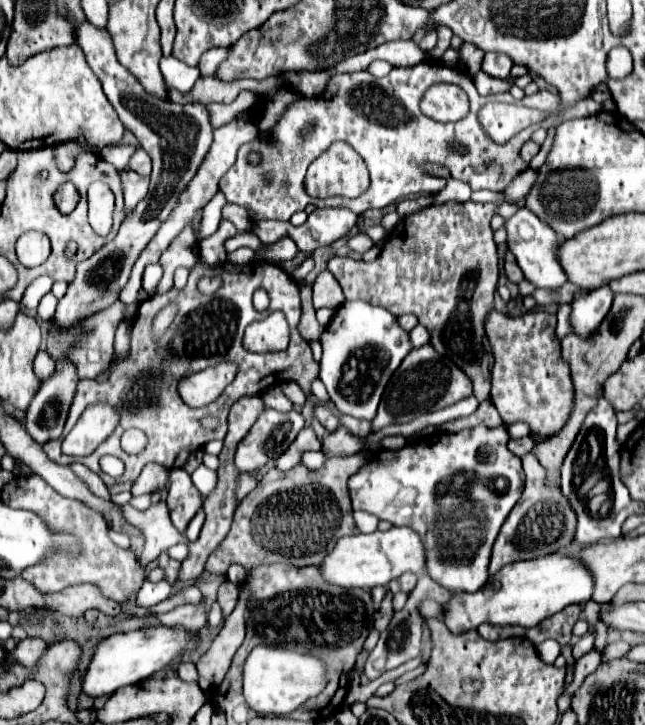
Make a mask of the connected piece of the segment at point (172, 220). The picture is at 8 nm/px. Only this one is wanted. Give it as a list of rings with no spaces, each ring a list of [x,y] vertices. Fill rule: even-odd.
[[[234,119],[230,123],[214,130],[214,143],[210,147],[210,153],[206,155],[206,161],[200,165],[198,173],[194,175],[194,181],[190,181],[186,193],[182,193],[182,201],[178,203],[178,209],[174,209],[174,213],[160,225],[158,233],[154,235],[154,239],[146,245],[146,249],[140,253],[138,261],[134,263],[132,267],[132,275],[130,275],[130,281],[126,283],[126,287],[122,289],[120,293],[120,301],[122,303],[138,303],[138,291],[140,291],[140,285],[142,285],[142,271],[148,263],[156,263],[160,253],[166,249],[166,245],[186,227],[190,225],[194,231],[198,229],[200,225],[200,217],[202,217],[202,207],[206,207],[206,203],[218,193],[218,181],[224,177],[224,173],[234,165],[236,161],[236,153],[240,149],[240,145],[244,143],[250,143],[258,137],[258,128],[254,122],[243,119]]]

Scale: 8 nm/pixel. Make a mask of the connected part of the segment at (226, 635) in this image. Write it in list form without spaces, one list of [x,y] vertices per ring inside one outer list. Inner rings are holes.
[[[244,583],[236,609],[226,617],[226,623],[220,629],[220,633],[216,635],[210,651],[196,663],[196,669],[200,673],[198,685],[204,691],[212,689],[214,685],[218,685],[218,681],[222,681],[222,677],[230,669],[230,663],[232,663],[236,649],[244,641],[244,633],[246,633],[244,613],[246,613],[246,603],[250,601],[250,597],[252,597],[250,585]]]

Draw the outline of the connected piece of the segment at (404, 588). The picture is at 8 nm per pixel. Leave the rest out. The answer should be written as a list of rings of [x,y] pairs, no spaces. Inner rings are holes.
[[[404,573],[402,577],[390,581],[388,589],[390,589],[392,593],[410,593],[410,591],[414,589],[414,585],[416,585],[416,579],[418,579],[418,577],[416,577],[414,573]]]

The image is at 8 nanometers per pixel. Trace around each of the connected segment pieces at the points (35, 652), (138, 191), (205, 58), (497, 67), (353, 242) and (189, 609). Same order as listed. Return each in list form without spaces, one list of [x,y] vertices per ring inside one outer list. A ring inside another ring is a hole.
[[[26,638],[16,645],[16,649],[10,651],[10,663],[16,661],[24,667],[35,667],[41,655],[43,655],[43,648],[46,647],[46,642],[41,638]]]
[[[120,169],[118,177],[122,183],[122,191],[124,191],[124,203],[130,215],[136,209],[138,201],[142,201],[142,197],[146,197],[148,193],[148,177],[140,177],[130,169]]]
[[[216,49],[216,51],[206,51],[206,53],[200,57],[200,63],[198,63],[198,67],[200,67],[202,75],[214,75],[216,67],[218,67],[218,65],[226,59],[228,51],[230,51],[230,49],[224,49],[224,55],[222,55],[222,49]]]
[[[486,53],[484,61],[482,61],[482,71],[486,71],[492,77],[508,77],[510,69],[512,69],[514,61],[508,55],[500,55],[500,53]]]
[[[354,233],[352,237],[348,237],[346,245],[348,245],[352,251],[356,251],[356,253],[364,253],[366,249],[372,247],[372,241],[370,241],[366,235],[362,235],[362,233]]]
[[[204,603],[180,605],[180,607],[172,609],[170,613],[156,615],[156,619],[166,625],[186,625],[186,629],[202,629],[208,621],[208,613],[206,613]]]

